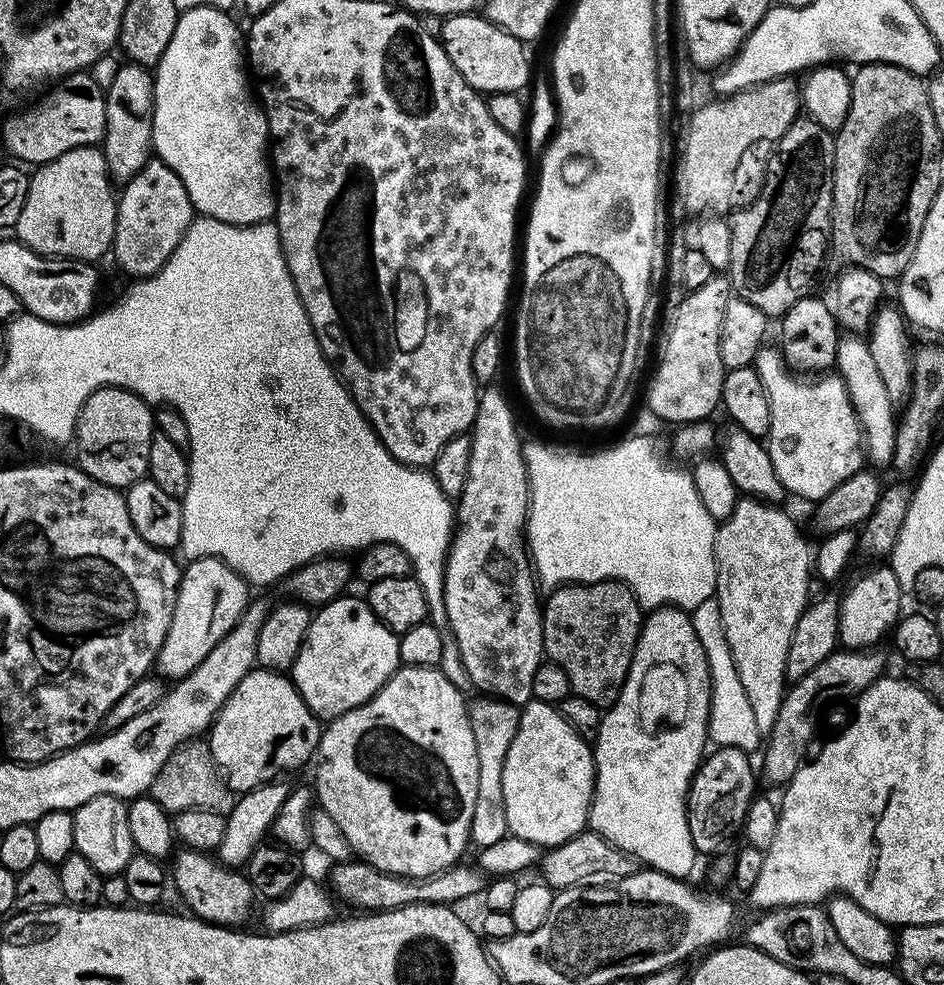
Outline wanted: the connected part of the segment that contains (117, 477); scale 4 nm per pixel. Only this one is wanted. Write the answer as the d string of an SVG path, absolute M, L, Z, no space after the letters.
M104 387L88 396L76 420L75 444L78 444L78 466L88 476L111 488L126 490L134 482L143 479L148 472L150 456L150 438L153 437L155 417L151 405L140 396L125 388Z

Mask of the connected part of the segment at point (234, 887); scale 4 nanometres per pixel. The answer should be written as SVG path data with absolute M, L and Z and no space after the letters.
M180 850L171 857L170 880L176 883L176 892L184 899L189 913L197 920L221 926L244 926L252 912L254 893L252 884L243 871L225 866L207 852Z

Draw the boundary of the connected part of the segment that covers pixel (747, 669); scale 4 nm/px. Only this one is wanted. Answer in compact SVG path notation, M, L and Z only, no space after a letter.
M739 497L734 514L721 521L715 536L717 570L715 598L720 606L726 640L736 664L746 698L754 711L758 732L766 738L774 728L778 710L786 691L785 668L790 639L810 600L808 590L812 579L812 550L808 548L797 524L777 505L752 497Z

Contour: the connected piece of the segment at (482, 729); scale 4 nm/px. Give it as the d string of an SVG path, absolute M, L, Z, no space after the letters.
M477 695L468 700L470 731L474 734L474 750L478 754L478 799L474 802L474 818L470 818L470 840L477 849L494 846L509 835L506 822L506 797L502 795L502 766L506 766L506 753L518 734L520 708L499 700L496 696Z

